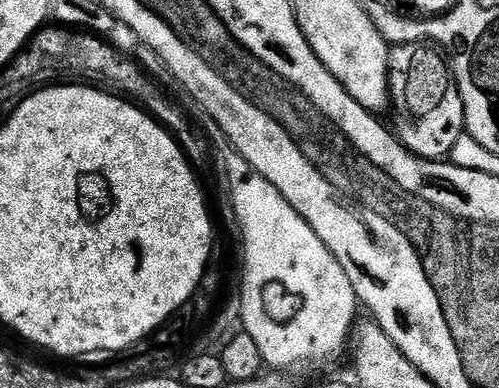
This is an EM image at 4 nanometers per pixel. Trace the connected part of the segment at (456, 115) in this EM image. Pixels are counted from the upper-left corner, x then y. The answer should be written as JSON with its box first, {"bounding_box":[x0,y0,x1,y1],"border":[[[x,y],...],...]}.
{"bounding_box":[388,44,466,160],"border":[[[428,44],[412,45],[393,45],[388,55],[388,88],[394,110],[396,106],[394,133],[416,157],[444,160],[466,133],[462,96],[445,55]]]}

